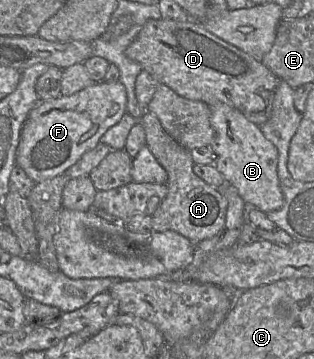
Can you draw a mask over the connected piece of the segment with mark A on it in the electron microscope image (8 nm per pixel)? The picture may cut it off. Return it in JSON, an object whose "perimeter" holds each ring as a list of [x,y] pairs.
{"perimeter":[[[145,110],[139,119],[145,131],[146,146],[167,172],[168,192],[151,215],[152,229],[155,231],[172,230],[198,243],[220,233],[226,220],[227,201],[222,188],[207,184],[193,171],[194,161],[191,151],[175,141],[162,127],[159,119]]]}

